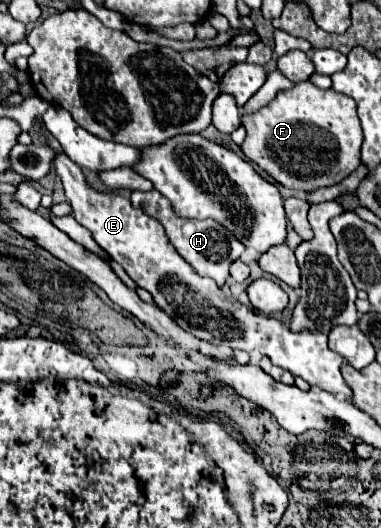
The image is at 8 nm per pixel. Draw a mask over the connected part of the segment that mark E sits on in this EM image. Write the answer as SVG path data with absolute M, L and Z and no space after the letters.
M55 151L53 167L61 177L67 201L73 207L73 217L91 231L93 239L109 253L113 261L117 261L127 271L127 275L141 289L147 289L153 295L157 307L163 309L181 329L197 339L227 339L235 341L235 349L243 349L247 353L259 351L261 355L267 355L275 365L303 377L307 383L349 399L349 389L339 371L343 357L327 347L327 335L313 335L307 331L291 333L289 327L281 321L269 319L267 315L241 305L233 297L225 297L213 279L199 277L185 263L185 259L177 255L163 227L141 209L131 207L127 197L115 193L105 195L91 189L85 183L81 169L65 153Z

